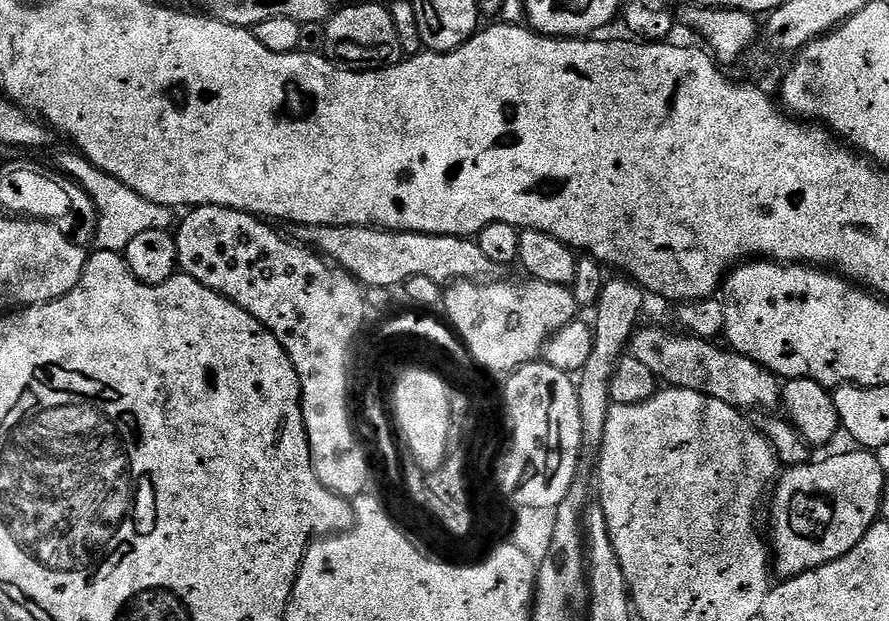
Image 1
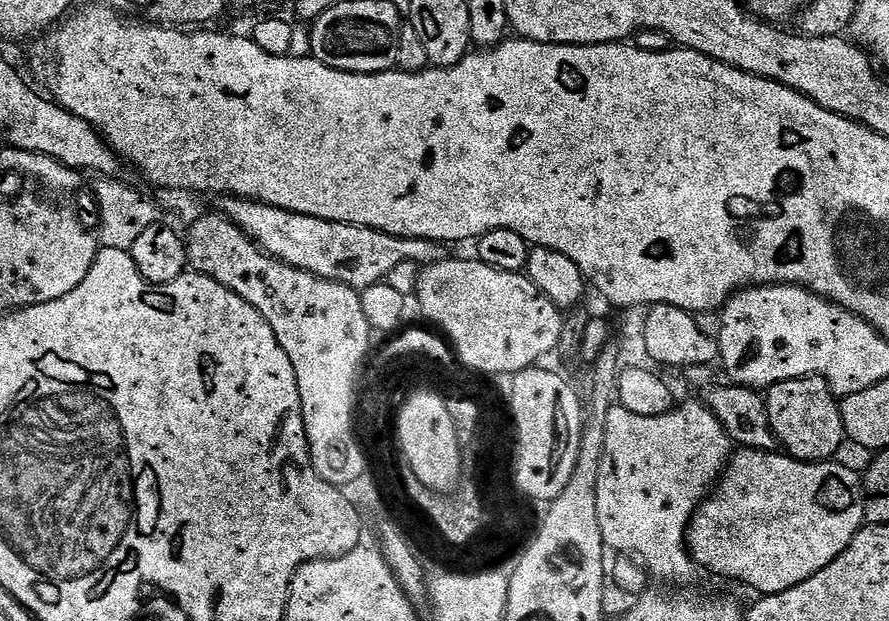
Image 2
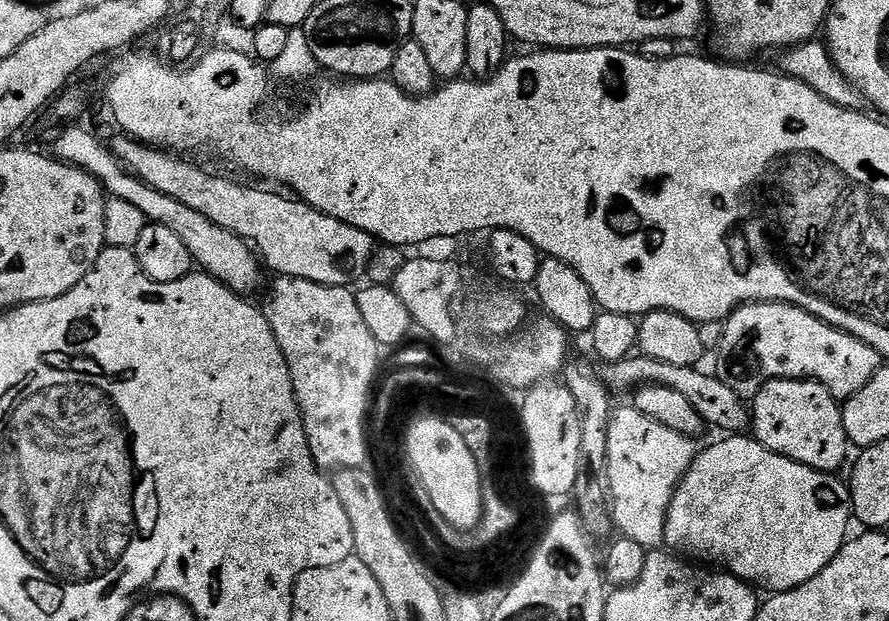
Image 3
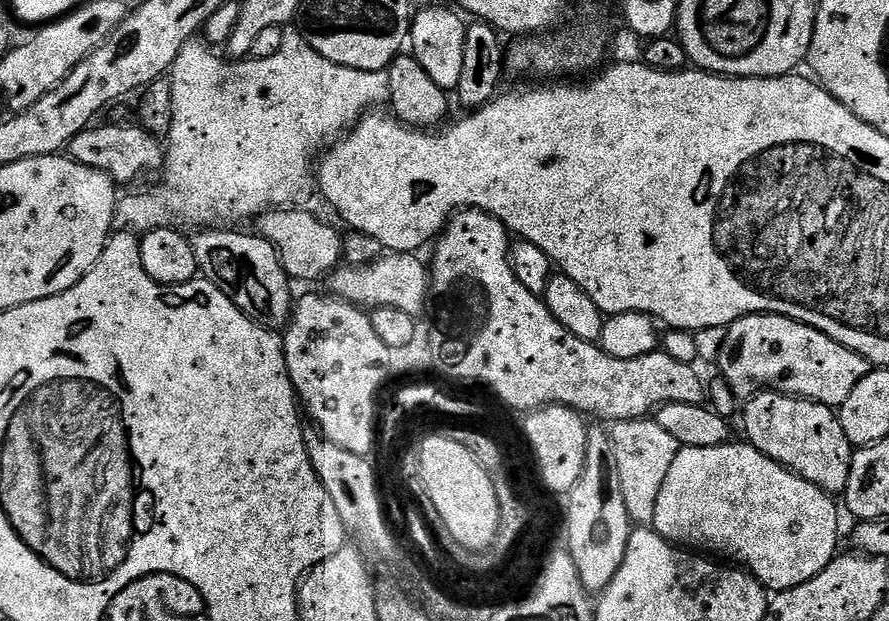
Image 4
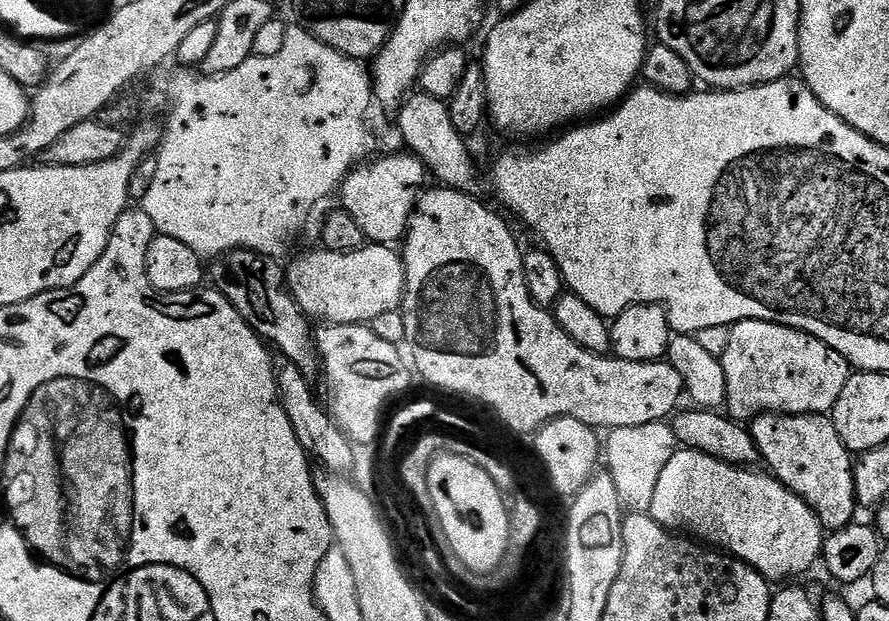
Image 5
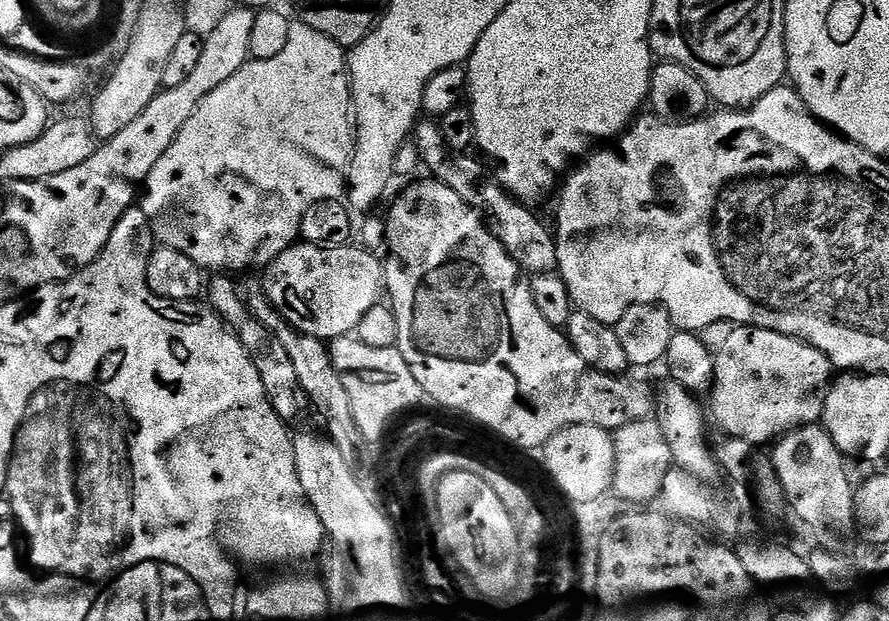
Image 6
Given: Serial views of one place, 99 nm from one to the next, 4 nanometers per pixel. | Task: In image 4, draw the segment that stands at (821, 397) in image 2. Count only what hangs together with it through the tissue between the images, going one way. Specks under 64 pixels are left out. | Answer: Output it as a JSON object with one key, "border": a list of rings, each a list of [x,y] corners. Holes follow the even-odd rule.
{"border":[[[772,389],[749,397],[745,404],[742,420],[747,443],[825,492],[840,494],[845,491],[854,446],[846,438],[835,409]]]}

